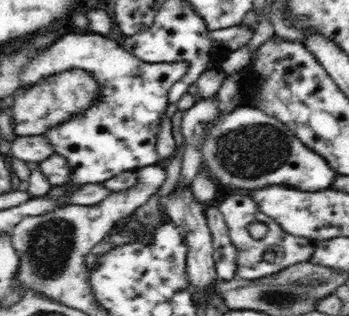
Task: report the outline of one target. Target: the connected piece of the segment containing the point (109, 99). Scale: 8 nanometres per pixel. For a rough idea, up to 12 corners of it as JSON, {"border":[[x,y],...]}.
{"border":[[64,32],[21,87],[85,69],[97,104],[45,133],[72,184],[158,163],[156,129],[187,63],[149,64]]}

